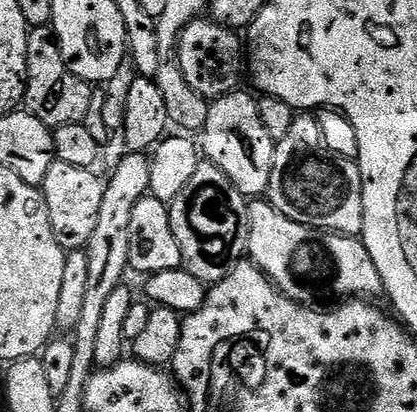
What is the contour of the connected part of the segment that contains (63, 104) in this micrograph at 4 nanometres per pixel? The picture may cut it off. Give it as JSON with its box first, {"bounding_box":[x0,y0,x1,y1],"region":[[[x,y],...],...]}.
{"bounding_box":[25,25,93,128],"region":[[[53,25],[33,27],[28,36],[25,109],[44,120],[44,124],[51,128],[77,122],[85,123],[88,104],[92,104],[93,95],[91,83],[76,76],[70,71],[68,64],[64,64],[64,56],[54,37]]]}

